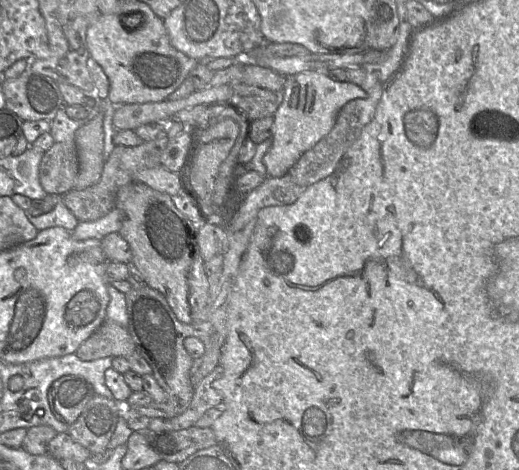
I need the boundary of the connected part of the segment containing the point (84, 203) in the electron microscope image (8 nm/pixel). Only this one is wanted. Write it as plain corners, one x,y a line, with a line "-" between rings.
163,134
153,141
143,142
135,147
115,146
107,161
104,162
100,180
86,189
71,189
63,194
63,204
79,222
95,221
107,215
115,207
119,189
130,184
137,171
160,165
160,158
168,141
168,136

